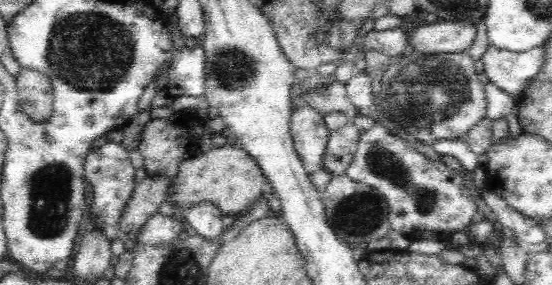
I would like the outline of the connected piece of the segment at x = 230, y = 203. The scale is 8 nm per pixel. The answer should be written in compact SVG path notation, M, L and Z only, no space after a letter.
M228 145L221 148L213 147L206 153L196 153L184 161L173 179L171 203L180 211L188 211L202 203L211 203L222 215L242 216L254 207L254 203L264 194L270 193L271 188L254 160L237 146Z

